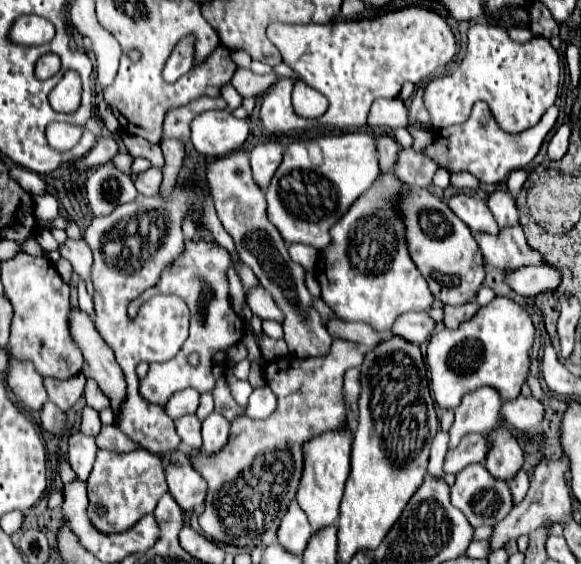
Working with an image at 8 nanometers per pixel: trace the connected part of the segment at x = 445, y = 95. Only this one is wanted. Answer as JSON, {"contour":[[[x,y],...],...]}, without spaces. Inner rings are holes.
{"contour":[[[476,22],[468,30],[468,46],[460,68],[448,78],[430,80],[426,84],[424,104],[432,116],[432,126],[442,130],[466,122],[474,102],[484,100],[504,132],[520,134],[538,124],[542,114],[554,104],[559,82],[560,54],[546,38],[532,38],[526,44],[518,44],[508,40],[504,28]],[[500,50],[512,50],[512,54],[500,54]]]}

